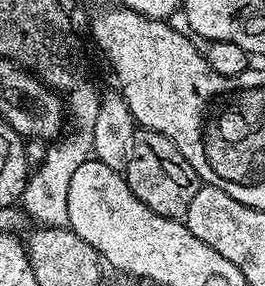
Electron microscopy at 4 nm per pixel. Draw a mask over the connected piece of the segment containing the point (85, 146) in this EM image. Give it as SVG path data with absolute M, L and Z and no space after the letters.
M85 79L79 82L72 91L68 93L66 105L68 115L74 131L70 137L60 137L51 142L47 147L46 155L39 165L29 174L24 192L20 201L24 211L32 218L38 220L41 224L49 227L64 227L69 221L69 189L71 178L74 172L91 158L94 152L94 128L96 126L96 117L98 117L100 105L100 93L91 84L91 80Z

